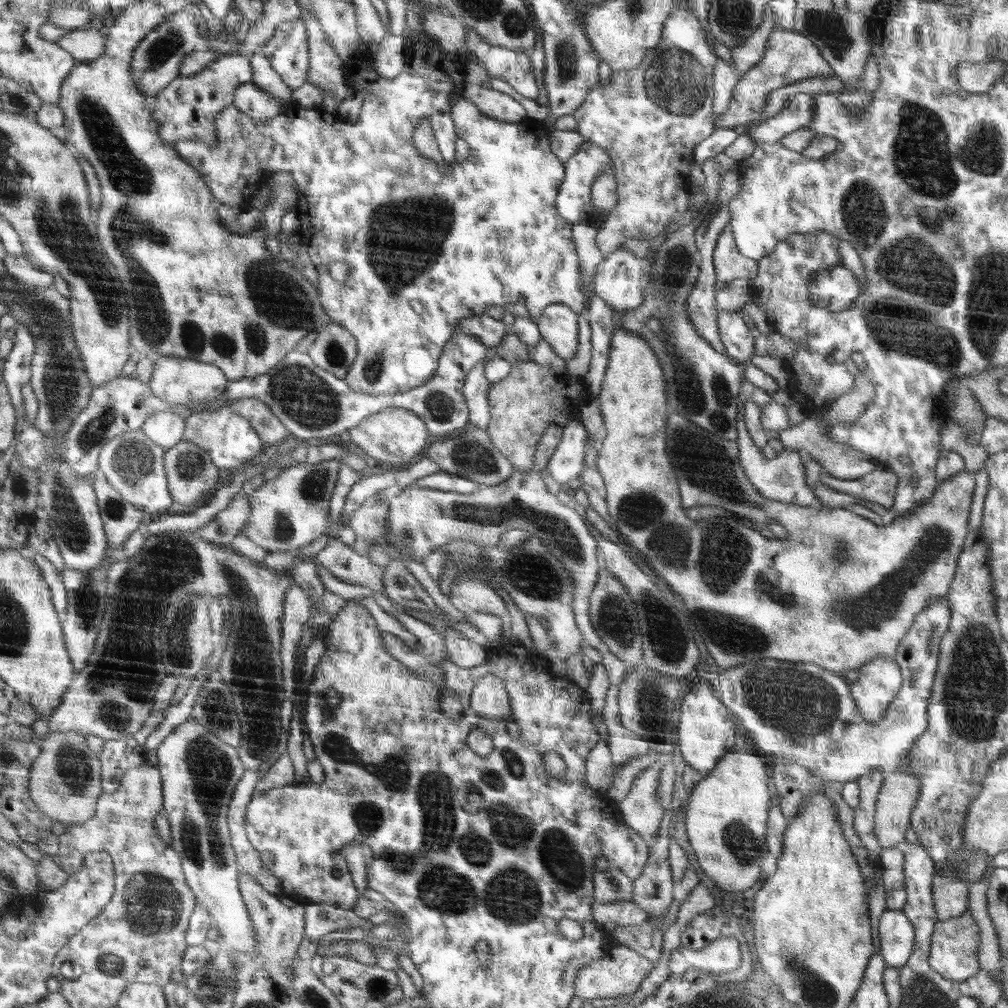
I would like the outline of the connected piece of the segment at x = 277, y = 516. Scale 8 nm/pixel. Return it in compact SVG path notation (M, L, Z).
M314 442L306 455L306 463L284 465L276 480L264 481L261 487L248 494L251 513L241 532L267 552L297 551L328 532L333 524L332 496L336 496L340 468L344 468L341 459L334 460L339 456L342 456L340 446L332 442L316 446Z

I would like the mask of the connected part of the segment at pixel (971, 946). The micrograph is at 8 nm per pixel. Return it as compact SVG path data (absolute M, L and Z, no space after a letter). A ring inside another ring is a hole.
M970 909L960 916L944 919L935 924L931 936L931 949L929 952L929 965L942 978L962 982L978 971L978 949L980 944L980 929L972 916Z

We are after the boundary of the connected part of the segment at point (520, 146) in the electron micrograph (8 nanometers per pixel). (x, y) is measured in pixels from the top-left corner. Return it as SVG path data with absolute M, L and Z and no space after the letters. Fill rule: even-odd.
M466 28L466 38L467 38L467 46L465 46L465 50L460 50L459 53L448 53L447 51L444 52L442 59L436 60L436 52L428 52L426 41L423 42L415 42L413 40L408 40L407 48L408 48L408 54L406 55L406 61L404 68L402 69L402 72L396 77L396 78L384 78L383 76L379 76L375 72L374 64L372 63L372 58L370 54L359 52L357 53L356 58L354 61L348 60L347 66L344 67L342 65L342 68L345 72L345 77L347 80L347 83L350 86L350 89L352 90L368 90L369 93L364 97L359 117L353 122L353 123L345 123L344 120L340 118L340 115L333 115L332 112L327 112L324 110L322 106L319 106L317 108L302 108L297 112L282 112L278 116L273 116L271 119L266 119L263 121L255 121L252 117L248 116L247 113L242 112L239 108L236 108L234 105L227 106L224 110L221 110L218 114L215 114L214 119L214 126L215 126L215 133L217 141L213 144L213 147L209 147L208 145L202 144L200 141L196 139L180 139L177 140L174 143L175 151L185 160L188 161L190 164L194 165L200 172L200 174L203 176L203 180L206 184L208 184L209 188L211 189L212 194L215 196L218 203L225 204L226 206L232 205L232 206L243 206L245 208L248 207L249 203L251 202L251 198L253 195L257 192L257 190L260 188L261 184L264 182L264 180L267 180L272 173L282 170L282 172L288 172L291 174L292 178L295 180L298 187L298 200L297 200L297 208L295 211L297 212L297 215L299 216L300 224L300 230L297 234L298 240L302 242L307 247L307 251L310 257L310 260L314 263L314 267L316 267L316 273L318 273L318 286L319 286L319 297L322 301L323 311L330 317L330 321L332 323L338 323L340 326L343 326L345 330L348 330L354 338L356 338L356 344L357 344L357 355L356 358L352 361L352 364L350 365L349 371L346 373L346 376L343 378L345 381L347 381L347 384L356 392L362 392L366 394L372 394L372 395L388 395L388 394L396 394L396 393L402 393L402 392L408 392L411 391L413 388L419 387L421 384L424 384L427 382L427 380L430 380L433 376L436 376L436 372L440 370L440 359L441 356L443 356L443 353L446 351L446 345L451 339L452 336L456 336L458 332L457 322L459 320L462 320L463 318L470 318L474 316L481 316L482 314L485 314L488 312L488 308L492 308L492 305L496 306L504 306L504 304L524 304L526 309L528 309L528 312L530 313L530 319L532 321L537 321L540 317L542 317L542 312L546 310L546 308L550 307L552 304L560 303L564 305L568 305L576 314L582 313L584 311L584 301L586 301L586 294L584 294L584 288L582 288L582 277L581 277L581 268L580 268L580 261L579 256L577 253L577 250L575 249L575 242L573 241L573 232L572 227L573 223L582 223L587 222L587 220L590 218L590 216L593 215L593 213L596 213L597 210L594 206L594 203L592 202L591 197L591 188L594 184L594 181L603 173L605 172L605 168L609 168L609 166L613 165L613 160L609 157L609 154L599 146L596 146L592 143L584 143L582 147L579 148L578 151L575 152L574 155L571 156L570 159L561 160L559 159L552 151L550 146L550 127L547 126L542 121L537 121L533 119L529 119L527 116L524 117L521 121L518 122L504 122L503 120L496 120L495 118L490 118L489 116L486 116L483 112L480 112L478 110L478 107L475 104L472 104L470 100L467 98L461 98L459 101L454 105L450 105L450 100L452 96L454 95L460 95L462 92L462 89L464 88L464 65L472 60L480 64L488 73L488 76L492 78L499 78L504 80L504 82L508 82L518 94L522 94L522 96L525 96L526 98L531 98L532 100L536 100L538 97L538 86L536 85L536 80L534 79L534 74L532 74L532 65L530 64L530 57L527 55L526 51L524 49L508 49L504 47L498 47L498 46L492 46L491 44L488 44L483 38L480 38L477 36L475 32L471 28ZM424 119L428 119L431 122L431 127L433 128L433 133L438 145L438 148L440 149L442 158L448 163L452 163L452 168L445 169L444 167L438 166L438 164L434 163L432 160L432 157L424 156L416 147L414 143L414 130L416 127L419 126L419 122ZM457 138L462 138L464 142L467 142L470 146L469 156L463 161L463 162L456 162L456 149L454 148L454 143L456 142ZM330 262L343 262L348 266L350 269L350 272L348 272L348 276L342 280L342 282L338 283L338 280L334 280L332 276L330 276L329 272L329 266Z

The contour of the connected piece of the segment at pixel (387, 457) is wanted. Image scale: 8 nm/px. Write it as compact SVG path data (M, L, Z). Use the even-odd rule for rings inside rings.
M384 408L382 412L368 416L362 423L352 427L346 434L350 434L352 442L356 442L358 451L372 456L375 460L386 466L394 468L408 468L414 463L414 458L421 454L420 450L426 446L428 431L424 420L414 412L404 408Z

